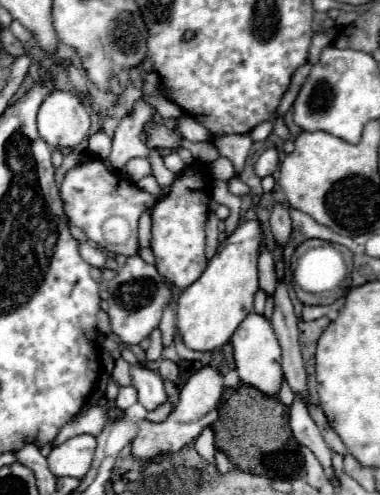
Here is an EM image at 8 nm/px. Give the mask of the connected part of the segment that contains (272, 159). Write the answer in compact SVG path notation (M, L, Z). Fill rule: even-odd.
M269 148L269 150L265 150L265 152L259 156L259 160L257 160L257 164L255 164L255 174L257 174L259 178L271 176L271 174L277 170L277 166L279 166L277 150L275 150L275 148Z

